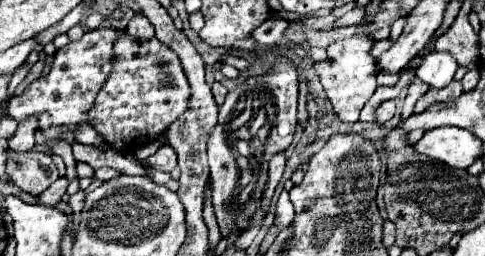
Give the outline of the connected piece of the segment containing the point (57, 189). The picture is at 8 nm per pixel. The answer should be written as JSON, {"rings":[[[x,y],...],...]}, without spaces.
{"rings":[[[59,178],[55,180],[43,194],[39,194],[39,204],[45,204],[45,206],[55,206],[61,202],[65,190],[67,190],[67,184],[69,180],[67,178]]]}

